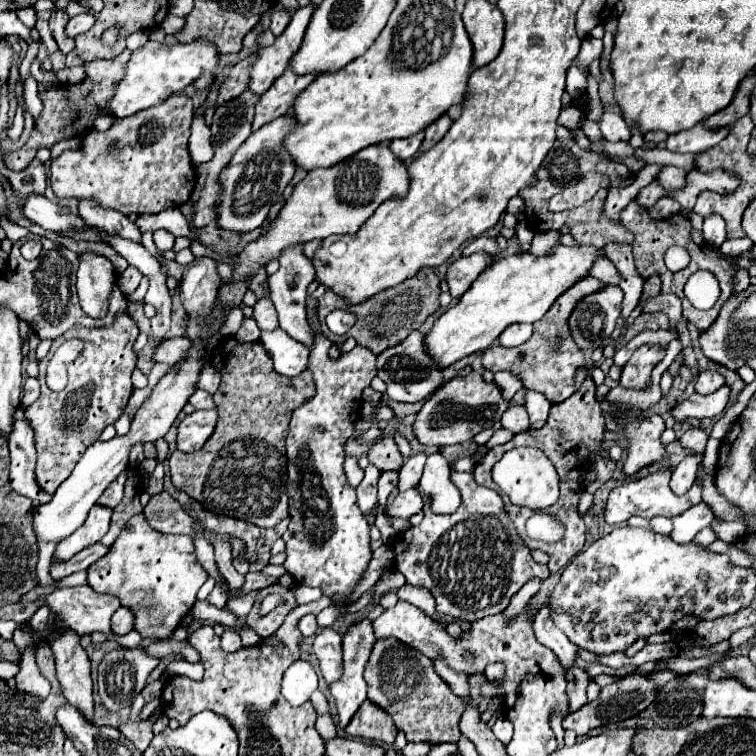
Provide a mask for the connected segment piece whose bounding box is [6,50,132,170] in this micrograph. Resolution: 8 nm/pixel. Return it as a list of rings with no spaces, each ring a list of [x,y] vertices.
[[[124,50],[120,56],[116,56],[112,60],[86,62],[84,64],[86,78],[80,84],[56,84],[56,86],[52,86],[48,90],[42,90],[40,98],[42,98],[42,104],[44,104],[44,112],[36,120],[36,128],[34,128],[32,136],[28,138],[28,142],[18,152],[8,154],[6,156],[6,164],[12,170],[26,168],[34,160],[34,156],[36,156],[36,152],[40,148],[48,148],[50,150],[56,142],[70,140],[70,138],[82,136],[88,130],[92,130],[96,116],[112,116],[112,120],[118,122],[118,118],[110,112],[110,100],[112,100],[120,80],[124,78],[130,54],[132,54],[130,50]]]

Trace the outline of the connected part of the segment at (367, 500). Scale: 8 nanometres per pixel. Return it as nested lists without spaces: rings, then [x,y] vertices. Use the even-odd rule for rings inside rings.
[[[368,464],[368,468],[364,470],[366,476],[364,480],[360,482],[360,486],[356,488],[358,492],[358,504],[360,504],[360,510],[364,514],[370,514],[372,508],[376,506],[376,494],[378,494],[378,478],[380,478],[380,470],[374,466],[374,464]]]

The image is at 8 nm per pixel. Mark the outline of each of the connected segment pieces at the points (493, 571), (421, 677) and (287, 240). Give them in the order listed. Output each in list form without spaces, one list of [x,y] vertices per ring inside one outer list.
[[[452,470],[450,478],[462,492],[460,508],[450,516],[432,514],[428,520],[428,528],[424,528],[424,520],[422,520],[420,526],[412,526],[408,528],[408,532],[396,534],[396,538],[392,540],[394,568],[398,568],[406,576],[408,584],[428,588],[434,594],[438,614],[448,614],[456,620],[472,622],[472,620],[480,620],[484,616],[492,616],[506,610],[506,606],[510,604],[510,598],[532,576],[538,576],[544,580],[550,576],[550,570],[546,564],[534,562],[534,558],[530,556],[530,550],[522,544],[512,520],[506,516],[504,502],[496,490],[480,486],[472,474]]]
[[[396,638],[376,640],[370,660],[364,670],[368,682],[368,698],[384,708],[398,730],[406,734],[408,740],[424,742],[458,742],[460,730],[458,722],[464,712],[464,700],[452,692],[452,688],[436,674],[434,662]]]
[[[386,144],[368,146],[330,168],[314,168],[306,174],[302,182],[296,184],[292,196],[282,206],[278,218],[274,220],[270,232],[250,242],[240,254],[240,262],[234,266],[234,286],[226,284],[222,288],[222,302],[226,306],[238,306],[248,288],[244,280],[256,272],[270,258],[278,258],[280,250],[286,246],[308,242],[314,238],[326,238],[330,234],[356,234],[360,224],[366,222],[376,208],[392,198],[404,196],[408,192],[408,172],[402,160],[398,160]]]

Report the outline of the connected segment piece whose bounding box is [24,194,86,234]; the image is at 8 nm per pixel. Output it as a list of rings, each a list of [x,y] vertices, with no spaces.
[[[30,194],[24,202],[24,216],[30,218],[32,222],[36,222],[38,226],[42,226],[44,230],[52,230],[52,232],[60,232],[66,234],[66,230],[70,228],[84,228],[84,220],[80,220],[80,216],[70,214],[68,208],[60,208],[58,204],[50,202],[46,196],[42,194]]]

